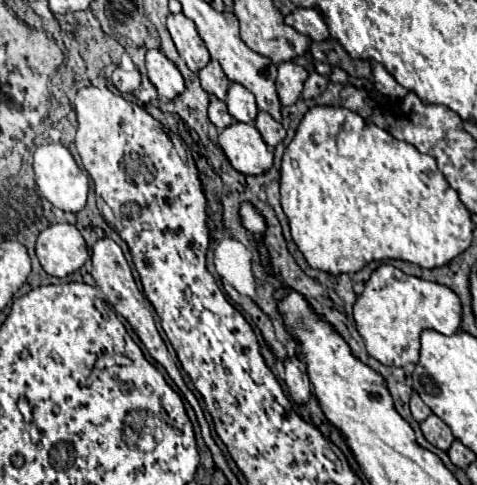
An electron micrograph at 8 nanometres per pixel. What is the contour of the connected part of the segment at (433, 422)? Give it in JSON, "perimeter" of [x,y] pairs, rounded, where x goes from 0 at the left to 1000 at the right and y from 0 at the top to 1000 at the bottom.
{"perimeter":[[[899,856],[891,868],[883,868],[883,889],[887,889],[891,905],[925,930],[937,930],[954,905],[945,885],[937,880],[937,872],[929,872],[916,856]]]}

